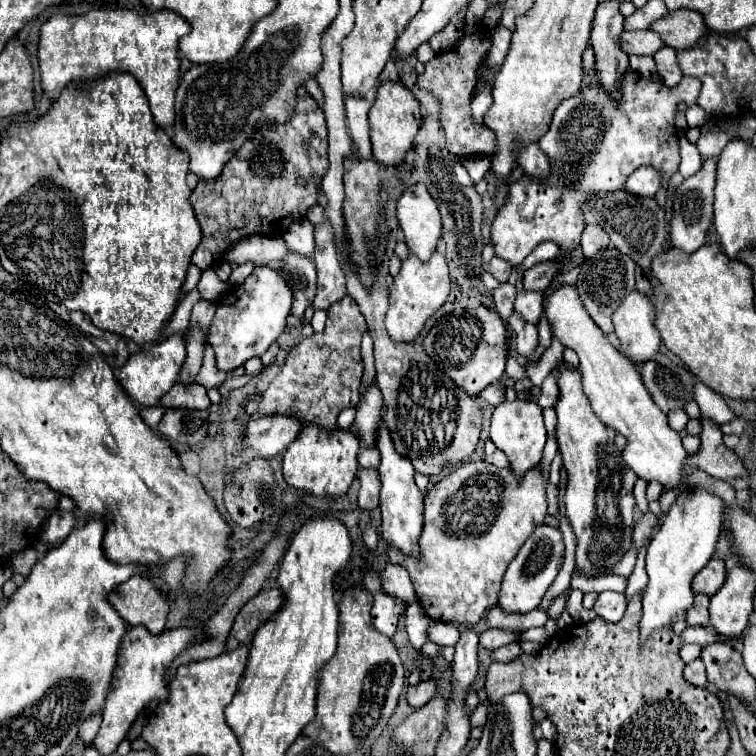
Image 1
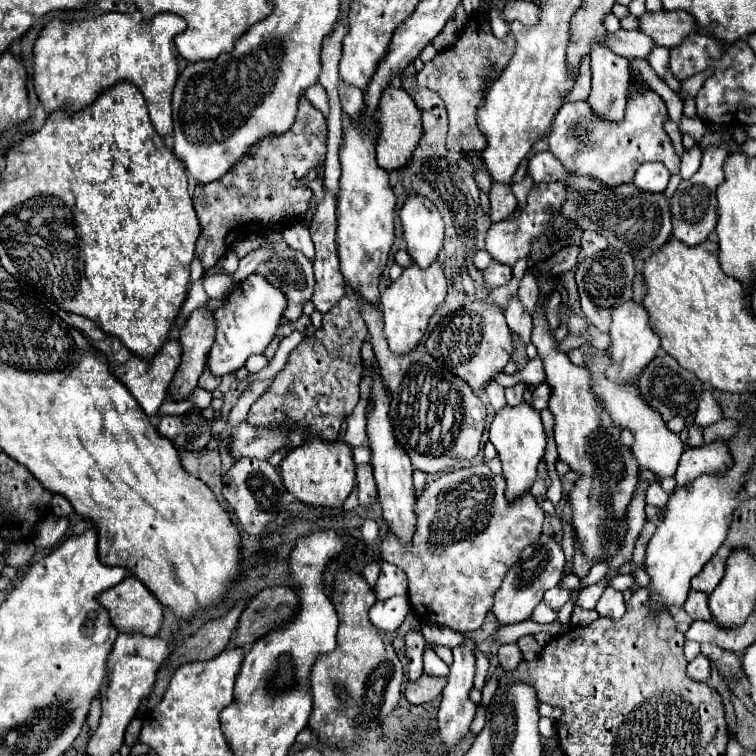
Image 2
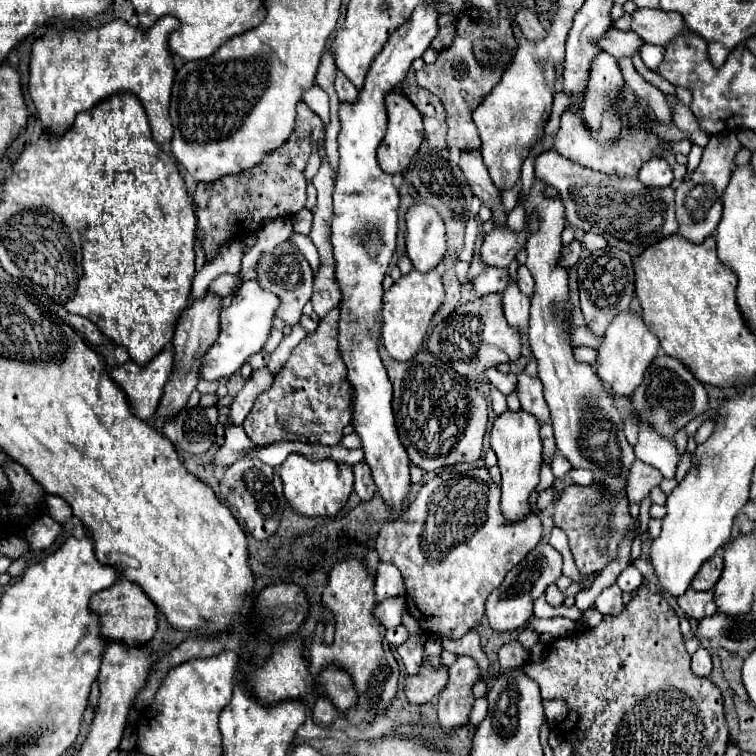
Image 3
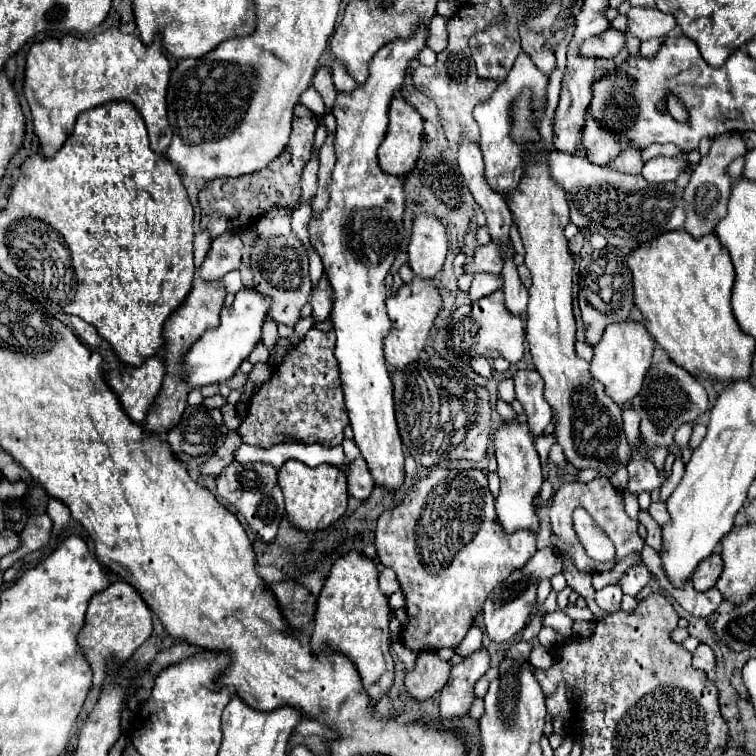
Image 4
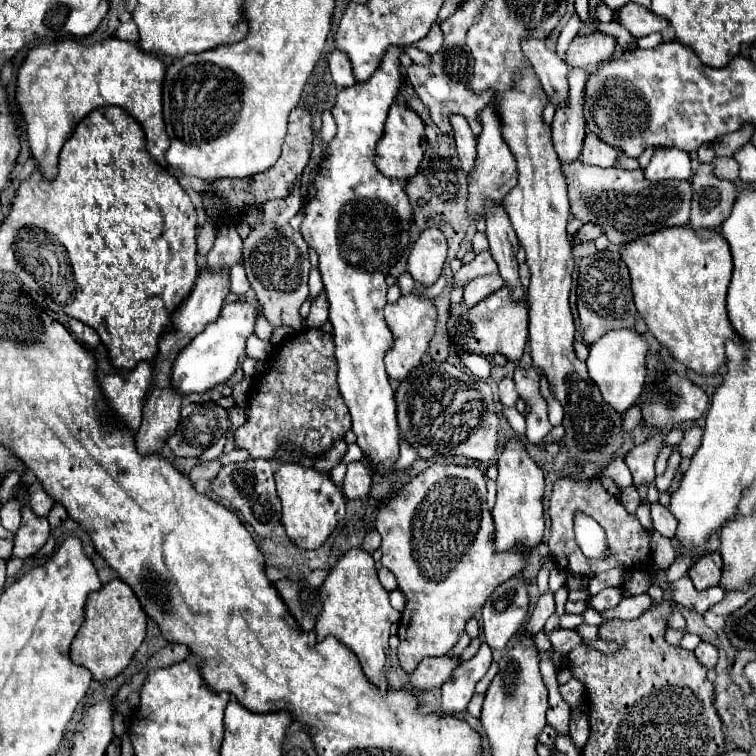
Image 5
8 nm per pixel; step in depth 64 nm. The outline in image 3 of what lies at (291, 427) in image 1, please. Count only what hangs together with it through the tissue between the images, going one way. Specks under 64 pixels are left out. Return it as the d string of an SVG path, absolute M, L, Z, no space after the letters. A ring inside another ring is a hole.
M228 426L224 436L226 436L224 446L220 446L220 450L210 460L210 464L214 468L228 468L232 462L240 460L244 456L244 452L254 448L252 440L244 434L242 426Z

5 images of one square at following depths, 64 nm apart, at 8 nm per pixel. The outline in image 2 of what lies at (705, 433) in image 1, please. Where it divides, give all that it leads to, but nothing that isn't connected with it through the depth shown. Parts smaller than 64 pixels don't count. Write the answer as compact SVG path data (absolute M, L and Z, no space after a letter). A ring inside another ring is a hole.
M714 440L710 444L700 446L700 448L686 448L684 456L680 458L678 472L674 476L676 482L678 482L675 490L690 484L700 474L722 472L730 464L732 464L732 458L730 458L726 446L720 440Z

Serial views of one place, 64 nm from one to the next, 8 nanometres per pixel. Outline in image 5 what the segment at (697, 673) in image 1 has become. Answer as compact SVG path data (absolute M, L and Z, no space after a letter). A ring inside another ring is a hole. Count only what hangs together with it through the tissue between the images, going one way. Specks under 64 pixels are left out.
M700 642L700 644L698 644L698 648L696 648L694 652L696 652L696 658L698 658L698 660L708 668L708 670L716 666L718 650L716 650L712 644L708 644L708 642Z

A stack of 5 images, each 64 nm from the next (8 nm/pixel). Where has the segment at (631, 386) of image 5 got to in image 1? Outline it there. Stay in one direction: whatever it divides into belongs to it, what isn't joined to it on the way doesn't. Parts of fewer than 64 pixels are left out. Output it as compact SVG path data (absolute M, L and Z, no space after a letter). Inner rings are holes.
M634 290L612 314L614 332L622 346L620 354L624 354L636 366L652 360L662 342L654 326L656 312L652 308L650 296Z

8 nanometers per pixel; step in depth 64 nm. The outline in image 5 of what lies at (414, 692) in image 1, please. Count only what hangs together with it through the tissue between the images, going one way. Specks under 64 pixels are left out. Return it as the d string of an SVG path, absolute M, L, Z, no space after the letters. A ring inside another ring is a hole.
M440 656L440 658L424 658L418 668L410 674L410 684L418 690L432 690L440 688L454 668L460 664L460 658L450 658L450 656Z

